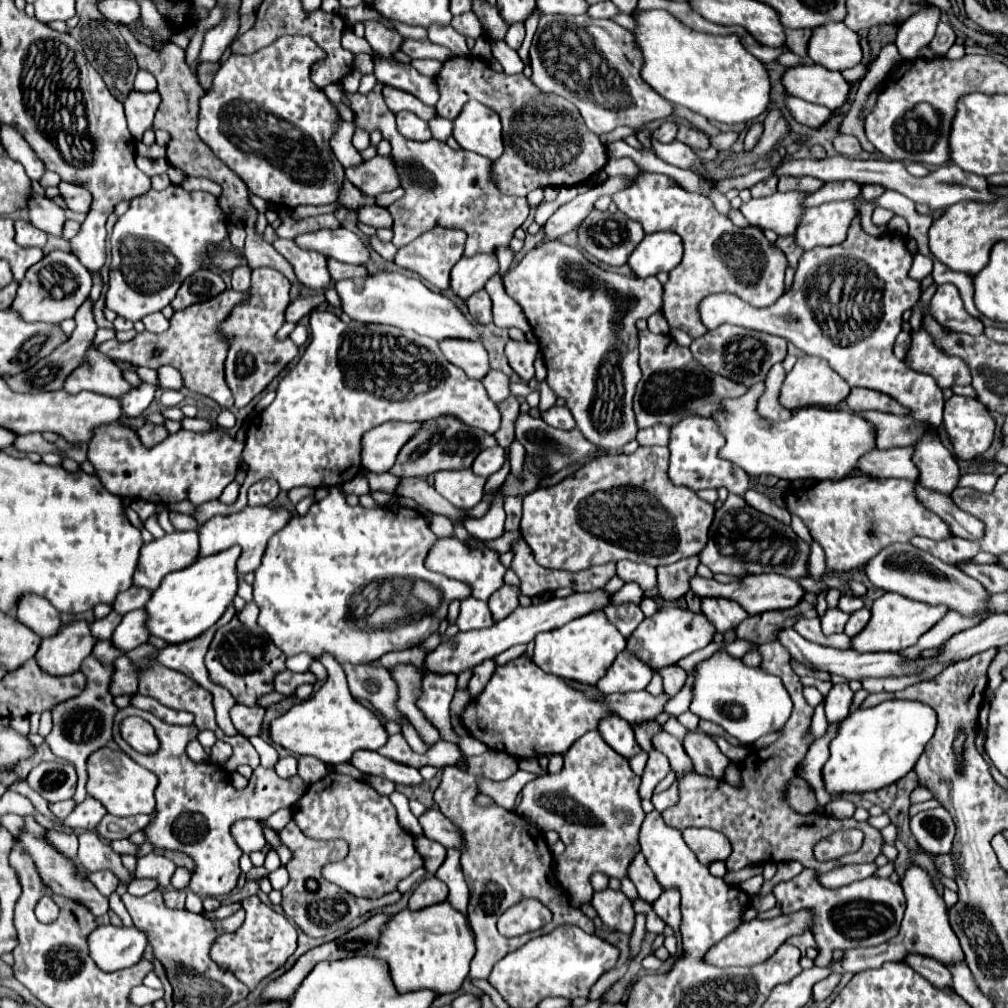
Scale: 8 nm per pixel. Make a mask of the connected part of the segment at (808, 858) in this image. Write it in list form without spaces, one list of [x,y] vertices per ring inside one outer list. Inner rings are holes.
[[[777,641],[763,643],[757,647],[757,651],[761,653],[761,669],[771,675],[777,675],[793,699],[793,713],[789,721],[785,723],[785,727],[781,729],[783,735],[773,745],[761,751],[753,751],[743,761],[741,765],[743,787],[741,789],[731,787],[711,777],[703,777],[699,773],[689,773],[681,777],[677,781],[679,801],[661,813],[663,821],[679,831],[687,827],[709,827],[709,829],[721,831],[733,847],[731,855],[727,857],[729,871],[739,871],[747,865],[767,863],[767,861],[777,861],[777,863],[799,861],[803,867],[811,867],[821,873],[833,867],[845,865],[845,863],[873,863],[881,855],[881,849],[885,843],[879,829],[871,827],[869,823],[859,823],[855,819],[835,819],[829,815],[823,817],[815,813],[799,815],[791,811],[787,803],[783,803],[783,787],[787,785],[787,779],[791,779],[791,775],[797,773],[797,765],[803,761],[809,749],[809,743],[811,743],[811,739],[807,737],[807,729],[813,717],[813,707],[803,697],[803,683],[791,669],[791,657],[787,655],[787,651],[783,651],[783,647],[779,647]],[[851,827],[857,827],[865,833],[863,847],[855,855],[845,855],[843,859],[835,863],[819,863],[813,853],[815,845],[821,839],[829,837],[831,833],[841,831],[841,829],[851,829]]]

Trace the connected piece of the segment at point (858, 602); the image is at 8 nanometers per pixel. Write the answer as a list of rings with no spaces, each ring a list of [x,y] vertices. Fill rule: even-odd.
[[[843,595],[841,599],[839,599],[839,605],[837,605],[841,611],[845,611],[845,613],[851,613],[851,611],[857,611],[857,609],[861,609],[863,607],[863,599],[861,597],[857,597],[857,595]]]

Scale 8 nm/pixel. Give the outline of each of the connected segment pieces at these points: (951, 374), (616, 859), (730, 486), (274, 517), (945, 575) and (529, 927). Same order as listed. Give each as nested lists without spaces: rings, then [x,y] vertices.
[[[917,331],[911,333],[913,343],[907,353],[907,365],[915,371],[931,375],[941,389],[951,385],[969,385],[971,375],[969,367],[959,357],[949,357],[941,353],[935,345],[929,333]]]
[[[589,731],[581,739],[577,739],[571,749],[563,755],[565,763],[559,773],[547,773],[543,777],[533,779],[527,783],[521,791],[523,799],[517,807],[517,813],[523,815],[531,825],[543,829],[543,831],[557,831],[561,835],[561,841],[567,845],[567,851],[559,857],[555,857],[555,875],[561,883],[561,887],[567,891],[571,905],[579,907],[585,901],[591,899],[593,887],[589,883],[589,875],[595,871],[603,871],[609,877],[625,877],[627,865],[639,851],[639,827],[643,821],[643,809],[639,799],[639,775],[633,773],[629,767],[629,761],[619,755],[615,749],[611,749],[603,737],[597,731]]]
[[[687,415],[677,425],[671,427],[671,435],[669,435],[669,451],[671,451],[671,457],[669,457],[669,479],[675,485],[685,485],[685,487],[689,487],[693,491],[725,487],[729,493],[743,495],[747,489],[755,489],[755,491],[763,494],[783,498],[783,493],[785,493],[787,488],[768,487],[761,485],[761,483],[755,483],[751,487],[749,485],[749,477],[747,477],[747,473],[741,467],[737,467],[737,465],[729,463],[727,459],[719,457],[719,449],[723,445],[725,445],[725,437],[721,435],[719,425],[717,425],[717,421],[711,415],[709,417]]]
[[[245,507],[245,511],[239,511],[235,515],[229,517],[213,517],[209,521],[205,521],[203,525],[199,525],[197,533],[199,533],[199,555],[197,559],[203,559],[211,553],[219,553],[225,551],[233,545],[241,547],[241,557],[237,559],[237,573],[245,575],[249,571],[255,571],[261,563],[261,555],[267,547],[267,541],[273,533],[277,533],[281,527],[285,527],[285,523],[291,519],[291,513],[281,509],[281,507]]]
[[[895,543],[895,547],[887,547],[887,551],[881,551],[865,567],[865,575],[877,589],[893,591],[927,605],[945,605],[963,617],[987,619],[993,615],[989,609],[989,593],[977,579],[969,577],[955,565],[947,565],[941,559],[913,547],[911,543]]]
[[[521,899],[499,917],[497,929],[505,937],[517,937],[543,929],[549,921],[551,919],[545,919],[545,907],[537,899]]]

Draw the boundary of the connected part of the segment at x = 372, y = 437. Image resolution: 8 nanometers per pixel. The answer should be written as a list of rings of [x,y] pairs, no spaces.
[[[389,421],[363,435],[363,467],[371,473],[387,473],[401,447],[419,431],[421,423]]]

